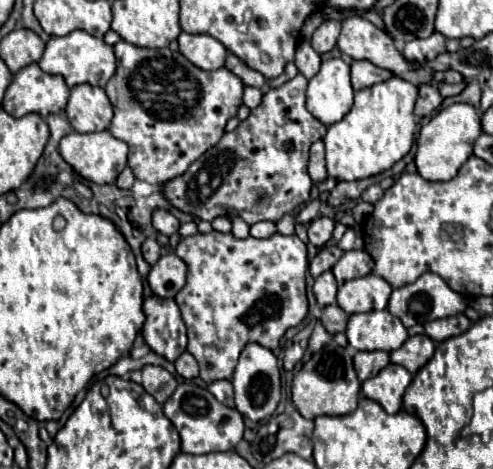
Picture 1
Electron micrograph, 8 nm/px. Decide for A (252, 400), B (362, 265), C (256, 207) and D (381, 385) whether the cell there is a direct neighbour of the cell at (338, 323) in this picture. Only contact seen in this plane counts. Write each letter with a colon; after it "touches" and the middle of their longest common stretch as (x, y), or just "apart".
A: apart
B: apart
C: apart
D: apart

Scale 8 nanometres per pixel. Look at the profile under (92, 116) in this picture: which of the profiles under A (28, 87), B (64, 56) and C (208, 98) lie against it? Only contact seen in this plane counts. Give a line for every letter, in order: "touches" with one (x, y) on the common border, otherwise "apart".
A: touches (67, 101)
B: touches (87, 83)
C: touches (111, 105)

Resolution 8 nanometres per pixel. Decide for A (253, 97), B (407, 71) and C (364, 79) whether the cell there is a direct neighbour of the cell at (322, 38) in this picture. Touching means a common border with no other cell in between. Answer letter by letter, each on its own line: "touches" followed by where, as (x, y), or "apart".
A: apart
B: touches (339, 33)
C: apart

